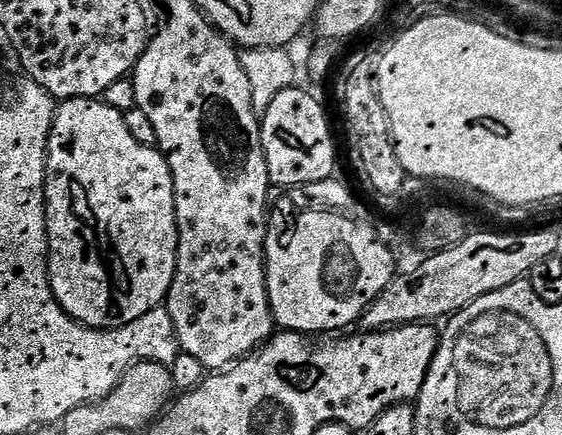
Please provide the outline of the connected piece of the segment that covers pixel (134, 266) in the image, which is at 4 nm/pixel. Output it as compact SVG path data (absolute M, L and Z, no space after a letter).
M68 98L54 111L54 123L46 153L46 235L50 245L50 287L60 308L64 308L64 312L68 312L68 316L75 318L81 326L93 330L115 330L132 324L132 320L140 320L140 316L165 303L172 288L172 280L176 276L178 259L178 221L172 172L161 150L140 144L140 140L136 140L136 136L128 132L125 113L112 108L105 100Z

